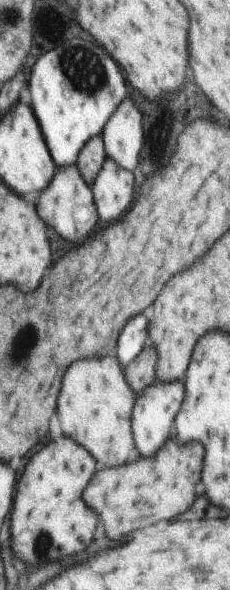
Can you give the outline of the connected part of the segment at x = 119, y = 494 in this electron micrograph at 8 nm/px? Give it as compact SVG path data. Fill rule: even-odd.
M172 436L151 456L140 456L130 464L106 466L95 472L84 487L84 504L98 514L104 532L110 540L120 540L136 528L176 518L186 512L194 500L194 484L198 482L202 466L202 446L180 446Z

